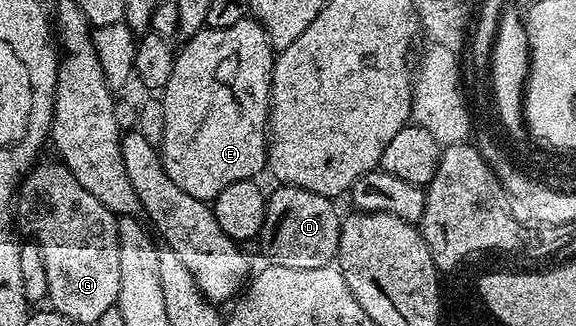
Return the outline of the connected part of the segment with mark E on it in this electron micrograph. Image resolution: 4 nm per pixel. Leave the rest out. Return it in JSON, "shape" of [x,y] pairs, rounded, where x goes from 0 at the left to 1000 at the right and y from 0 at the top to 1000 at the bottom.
{"shape":[[[434,49],[417,58],[410,74],[396,74],[396,86],[375,86],[373,80],[352,86],[333,113],[321,120],[314,138],[318,138],[316,153],[313,141],[302,172],[299,245],[292,245],[288,273],[280,279],[278,288],[285,325],[285,417],[278,469],[285,503],[285,528],[292,528],[299,564],[306,564],[306,577],[319,577],[319,589],[326,589],[326,601],[363,623],[382,589],[389,589],[389,577],[396,577],[396,564],[410,564],[425,546],[446,549],[450,543],[446,534],[453,521],[460,525],[464,518],[462,439],[469,383],[469,248],[476,218],[479,156],[476,138],[469,129],[469,113],[462,104],[462,92]]]}

